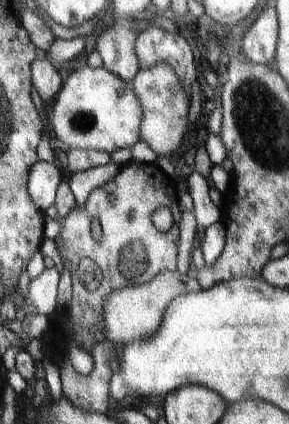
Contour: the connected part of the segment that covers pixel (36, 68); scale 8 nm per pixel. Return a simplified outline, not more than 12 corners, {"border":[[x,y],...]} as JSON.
{"border":[[45,54],[31,63],[32,85],[44,103],[63,86],[58,67]]}

